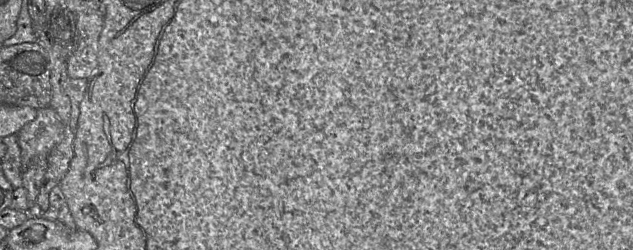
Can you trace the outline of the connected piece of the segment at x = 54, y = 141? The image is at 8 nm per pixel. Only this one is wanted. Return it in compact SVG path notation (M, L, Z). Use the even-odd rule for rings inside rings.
M51 107L38 109L36 118L17 133L22 172L32 166L47 168L47 158L61 142L64 131L65 125Z

